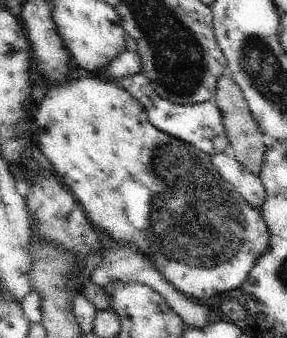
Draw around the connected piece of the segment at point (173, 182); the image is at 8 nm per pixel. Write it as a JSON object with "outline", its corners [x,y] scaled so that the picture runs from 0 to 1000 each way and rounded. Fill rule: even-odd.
{"outline":[[[282,213],[258,225],[244,240],[174,263],[153,299],[125,328],[118,358],[125,367],[129,426],[143,447],[164,462],[171,476],[188,485],[192,506],[258,559],[258,571],[275,592],[296,607],[296,621],[310,633],[314,654],[334,669],[334,678],[362,695],[376,719],[439,713],[453,719],[467,737],[481,731],[481,743],[495,754],[530,772],[537,790],[551,790],[551,802],[564,802],[578,814],[578,825],[592,837],[613,843],[613,855],[627,855],[634,867],[662,873],[666,882],[732,885],[746,873],[780,867],[815,855],[840,855],[843,843],[868,828],[871,808],[882,805],[899,769],[923,754],[941,731],[944,689],[916,624],[885,618],[871,598],[826,547],[794,536],[774,512],[767,512],[746,462],[718,453],[683,429],[648,423],[578,388],[564,388],[547,370],[537,370],[523,352],[516,320],[449,266],[411,251],[394,234],[380,234],[352,222],[307,222]]]}

